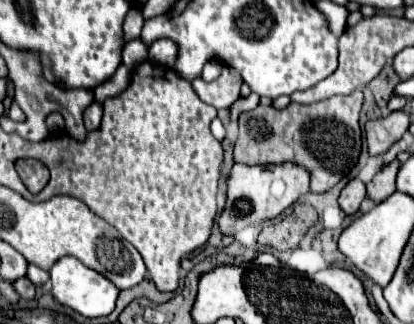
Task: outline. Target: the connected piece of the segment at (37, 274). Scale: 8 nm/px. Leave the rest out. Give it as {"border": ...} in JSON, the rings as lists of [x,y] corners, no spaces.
{"border":[[[29,265],[29,269],[27,269],[27,277],[29,277],[35,285],[43,285],[43,283],[49,281],[49,273],[43,271],[43,269],[39,269],[39,267],[35,267],[35,265]]]}

